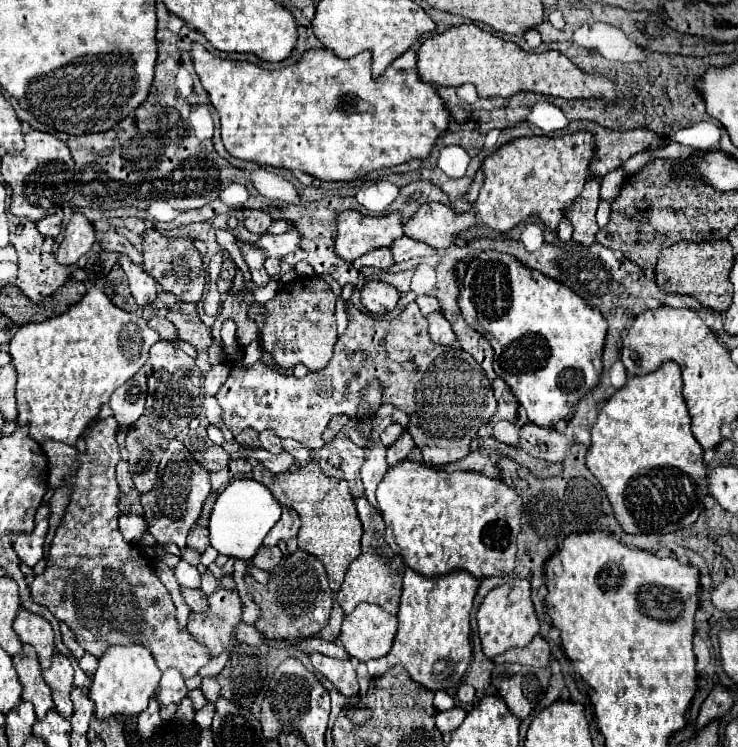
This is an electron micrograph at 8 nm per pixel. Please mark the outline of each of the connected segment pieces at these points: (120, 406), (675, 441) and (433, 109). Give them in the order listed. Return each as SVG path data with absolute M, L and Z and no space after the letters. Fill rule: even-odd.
M138 371L122 387L116 389L116 393L110 399L110 407L122 429L132 427L142 417L146 393L148 393L148 387L146 387L144 371Z
M668 361L668 363L662 363L660 369L656 369L654 373L628 377L626 385L622 389L618 389L610 397L610 401L598 411L598 419L596 419L596 423L592 425L590 431L592 431L592 445L586 453L586 467L592 471L592 475L604 487L604 491L606 491L610 503L612 503L616 521L620 523L620 527L626 533L672 533L672 531L678 531L680 527L686 527L686 525L690 525L698 519L698 515L704 511L704 497L708 495L708 469L706 469L704 459L702 459L704 451L702 451L702 447L698 445L698 441L694 439L694 435L690 431L690 415L688 415L688 409L686 409L686 401L682 397L682 371L680 371L678 363Z
M196 43L192 47L192 61L220 115L226 151L256 165L284 167L290 171L300 169L322 181L354 181L376 169L430 157L436 139L446 133L450 125L450 111L442 97L430 83L420 81L418 71L398 71L388 67L380 77L374 77L370 51L340 59L328 49L314 49L306 51L294 65L266 71L246 61L220 59Z

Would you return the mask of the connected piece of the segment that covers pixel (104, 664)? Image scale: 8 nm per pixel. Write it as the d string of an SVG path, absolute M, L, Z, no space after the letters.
M114 645L104 651L98 659L98 669L92 677L88 697L94 701L96 719L106 719L110 715L138 715L148 707L154 695L162 671L156 667L154 657L142 645Z

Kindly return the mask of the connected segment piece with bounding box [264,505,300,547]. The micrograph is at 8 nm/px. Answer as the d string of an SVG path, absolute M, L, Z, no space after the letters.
M284 505L282 507L282 521L278 521L274 525L274 531L268 533L268 537L264 539L264 545L266 547L274 547L278 543L286 543L292 537L296 537L298 531L300 531L300 517L298 517L298 513Z

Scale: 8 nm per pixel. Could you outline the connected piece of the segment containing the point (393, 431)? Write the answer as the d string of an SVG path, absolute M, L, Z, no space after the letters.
M392 423L392 425L388 425L388 427L382 431L380 441L382 441L386 447L390 447L402 433L404 433L404 427L398 425L398 423Z

